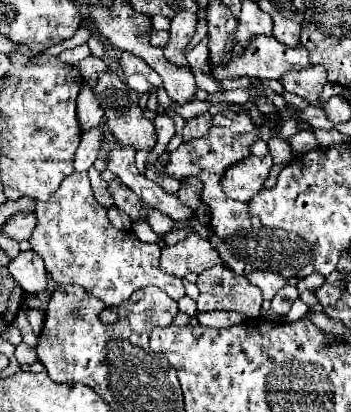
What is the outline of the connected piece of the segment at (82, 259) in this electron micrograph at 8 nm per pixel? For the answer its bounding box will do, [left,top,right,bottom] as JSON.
[30,172,186,308]

